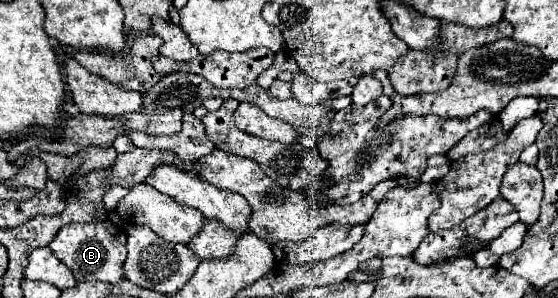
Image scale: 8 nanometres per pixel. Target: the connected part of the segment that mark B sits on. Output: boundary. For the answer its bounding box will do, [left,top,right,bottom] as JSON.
[50,222,126,282]

